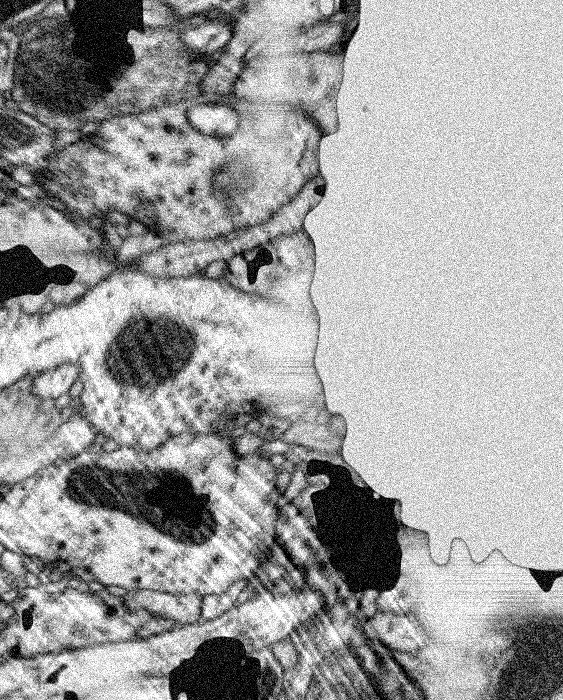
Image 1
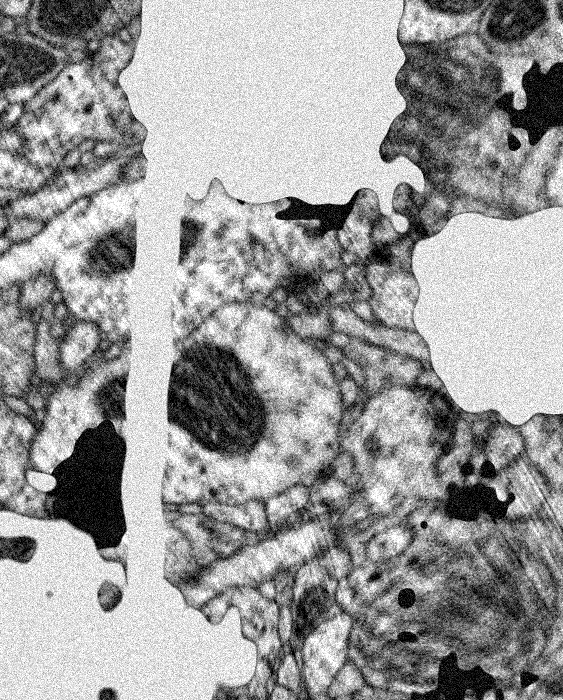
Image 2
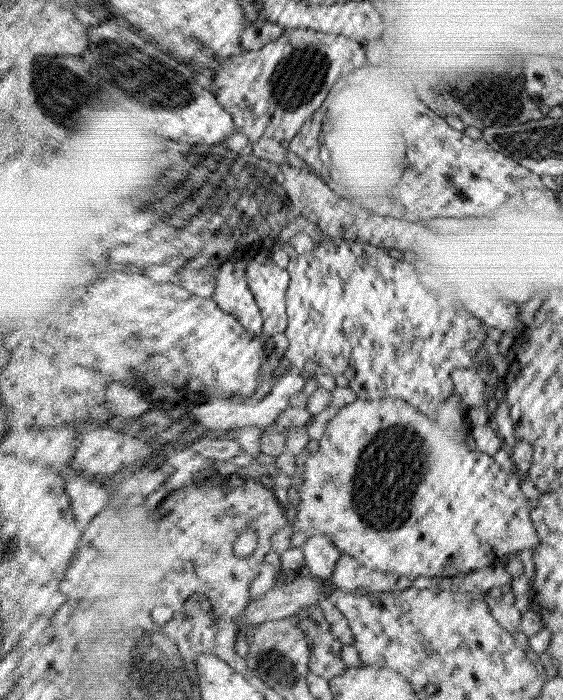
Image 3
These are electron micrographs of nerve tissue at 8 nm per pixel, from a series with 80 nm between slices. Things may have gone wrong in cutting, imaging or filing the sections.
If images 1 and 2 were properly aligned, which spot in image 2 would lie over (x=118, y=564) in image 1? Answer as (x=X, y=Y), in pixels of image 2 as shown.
(x=182, y=481)

